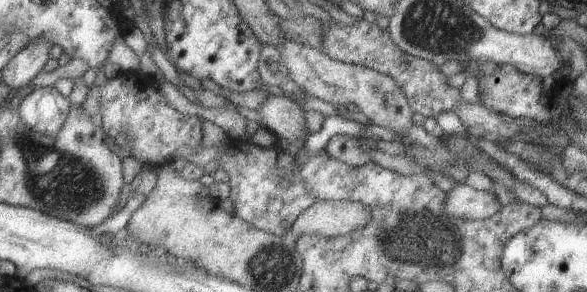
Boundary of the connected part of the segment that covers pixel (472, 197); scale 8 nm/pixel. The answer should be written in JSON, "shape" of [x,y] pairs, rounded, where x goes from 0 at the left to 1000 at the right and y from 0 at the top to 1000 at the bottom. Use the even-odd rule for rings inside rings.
{"shape":[[[790,623],[773,637],[756,685],[756,719],[763,747],[787,753],[828,753],[855,719],[855,685],[838,664],[838,651],[807,651]]]}

